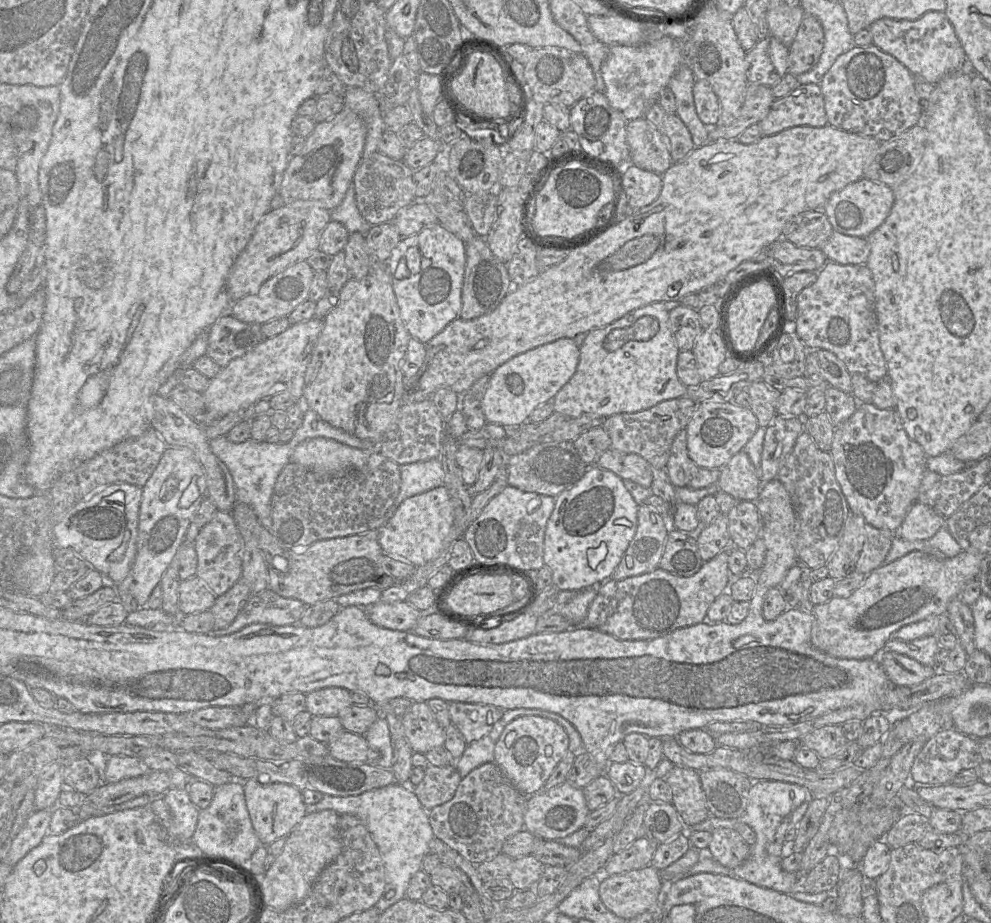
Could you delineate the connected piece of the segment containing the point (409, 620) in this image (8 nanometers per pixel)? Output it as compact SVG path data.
M378 601L364 609L373 624L402 632L412 631L421 617L421 611L406 601L390 604Z

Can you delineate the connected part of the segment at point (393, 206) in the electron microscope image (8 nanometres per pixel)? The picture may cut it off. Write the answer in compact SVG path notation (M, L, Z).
M379 151L362 158L353 177L355 200L360 214L371 225L392 221L397 212L415 199L414 170L402 160L395 160Z

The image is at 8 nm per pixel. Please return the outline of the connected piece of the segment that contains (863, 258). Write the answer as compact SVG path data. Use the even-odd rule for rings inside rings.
M836 231L819 248L828 261L838 264L866 264L870 256L867 238L849 236Z

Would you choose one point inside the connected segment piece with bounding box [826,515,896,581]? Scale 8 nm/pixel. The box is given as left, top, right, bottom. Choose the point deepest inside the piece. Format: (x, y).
(863, 548)

